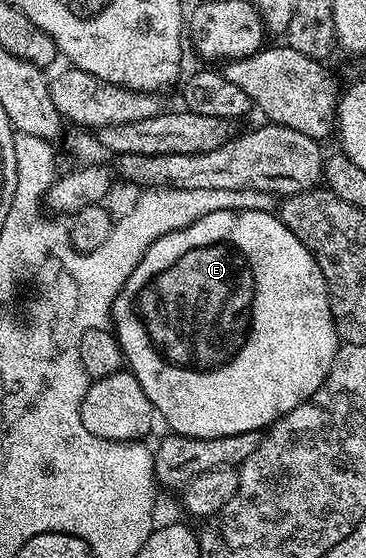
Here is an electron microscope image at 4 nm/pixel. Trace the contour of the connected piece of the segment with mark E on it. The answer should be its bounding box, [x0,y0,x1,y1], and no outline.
[111,210,339,438]

